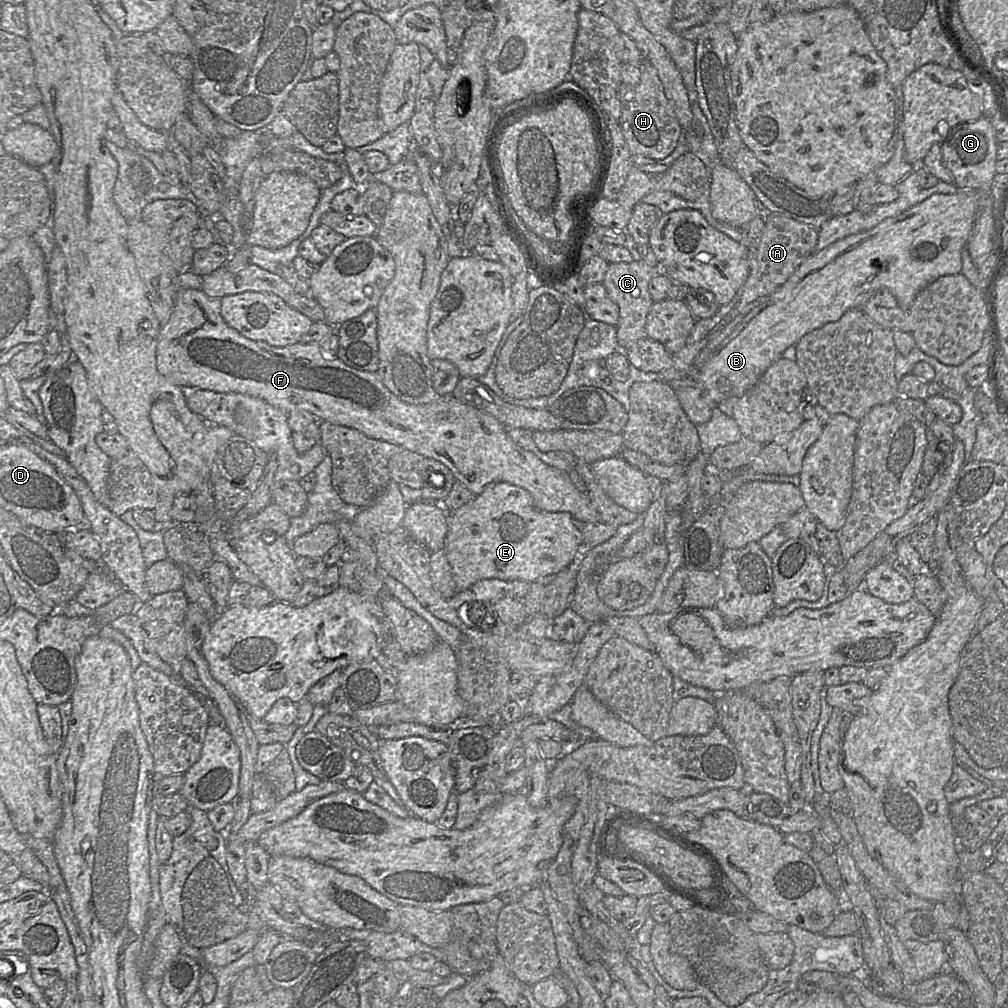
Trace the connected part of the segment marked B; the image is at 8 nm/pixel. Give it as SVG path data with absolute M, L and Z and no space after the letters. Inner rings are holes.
M959 189L955 194L933 194L923 202L911 207L902 214L887 218L873 228L848 236L821 250L816 250L811 256L805 259L800 266L790 275L787 281L779 287L773 294L767 297L766 301L753 309L736 329L717 347L705 365L699 370L693 386L686 387L676 393L679 403L687 415L688 419L695 425L703 424L711 419L712 412L718 404L729 398L742 397L751 387L753 387L764 374L764 372L777 360L782 358L783 353L795 344L807 333L824 326L827 323L839 320L845 312L850 309L861 309L868 299L879 289L887 288L896 297L899 306L904 310L909 310L917 295L928 285L938 278L947 275L957 275L962 269L962 250L965 247L972 232L975 216L978 210L978 192L974 189Z

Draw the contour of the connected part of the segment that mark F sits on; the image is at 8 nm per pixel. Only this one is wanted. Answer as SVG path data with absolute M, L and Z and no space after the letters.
M203 289L177 292L171 316L158 335L156 365L161 375L181 388L241 393L263 399L287 414L294 410L305 410L312 413L318 422L353 428L368 438L386 441L437 460L446 465L456 481L465 485L473 495L479 495L491 483L507 482L527 490L540 510L567 512L578 523L600 522L600 515L575 470L567 473L551 467L533 452L521 448L508 434L508 429L512 428L504 427L493 415L465 404L452 395L422 405L403 402L382 383L377 372L351 368L338 357L327 358L322 353L320 342L298 342L286 347L275 347L263 341L250 340L225 322L221 315L221 299L210 298Z

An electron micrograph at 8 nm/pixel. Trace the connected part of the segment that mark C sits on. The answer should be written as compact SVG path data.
M642 260L631 263L610 263L603 279L609 298L619 308L616 334L618 343L628 349L638 340L645 338L646 318L654 301L648 290L651 279L661 271L660 267L653 267Z

